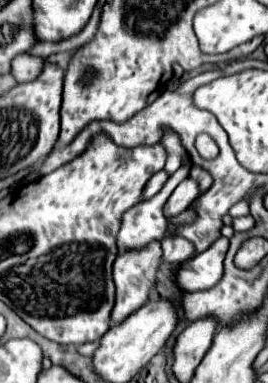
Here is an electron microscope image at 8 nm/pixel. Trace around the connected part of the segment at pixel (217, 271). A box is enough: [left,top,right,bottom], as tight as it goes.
[173,238,229,290]

